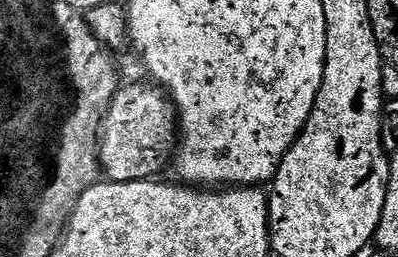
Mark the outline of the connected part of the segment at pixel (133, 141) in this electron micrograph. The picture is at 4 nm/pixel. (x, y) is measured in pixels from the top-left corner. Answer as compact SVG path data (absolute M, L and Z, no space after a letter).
M154 83L137 85L127 93L127 129L102 130L99 139L99 164L106 180L117 183L130 181L150 181L158 178L163 168L168 168L177 149L177 114L170 97Z

